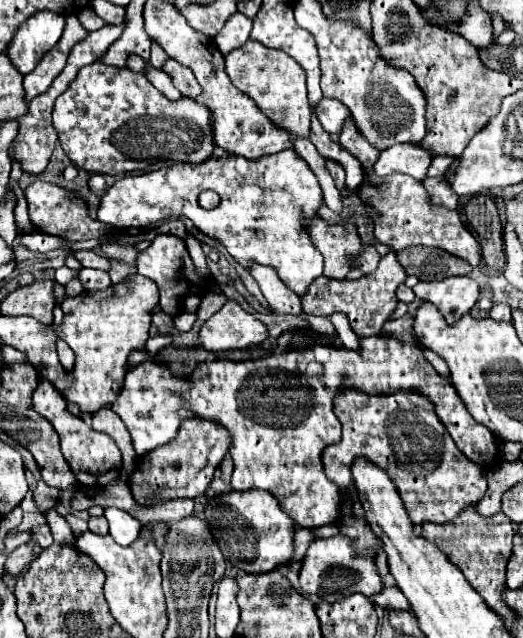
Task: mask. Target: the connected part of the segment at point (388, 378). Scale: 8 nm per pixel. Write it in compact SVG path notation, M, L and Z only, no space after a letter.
M373 335L373 337L359 337L359 349L347 349L347 347L327 347L327 345L315 345L315 347L303 347L293 349L289 353L281 355L269 355L261 359L251 361L231 361L231 359L217 359L217 361L203 361L197 365L197 369L191 373L189 381L187 377L175 377L167 367L155 363L155 361L143 361L135 369L131 369L125 377L123 389L113 403L113 411L121 417L121 421L127 425L133 447L137 455L145 455L157 445L169 443L179 423L185 417L201 415L205 419L217 421L225 425L231 435L233 443L229 449L229 455L233 459L233 475L231 485L233 489L265 489L275 495L281 509L299 525L299 527L317 527L317 525L329 525L337 519L339 509L339 493L335 485L325 477L321 467L321 453L325 445L331 445L331 441L341 439L341 427L339 419L333 415L333 399L347 391L347 389L359 389L363 393L393 393L397 389L417 389L423 395L427 395L437 409L437 415L449 429L453 441L457 447L471 459L483 465L485 469L493 469L497 465L499 457L499 443L497 437L489 433L489 429L481 423L477 423L471 413L467 411L465 403L457 395L453 383L449 379L443 379L433 365L423 357L421 349L413 343L401 343L391 337Z

